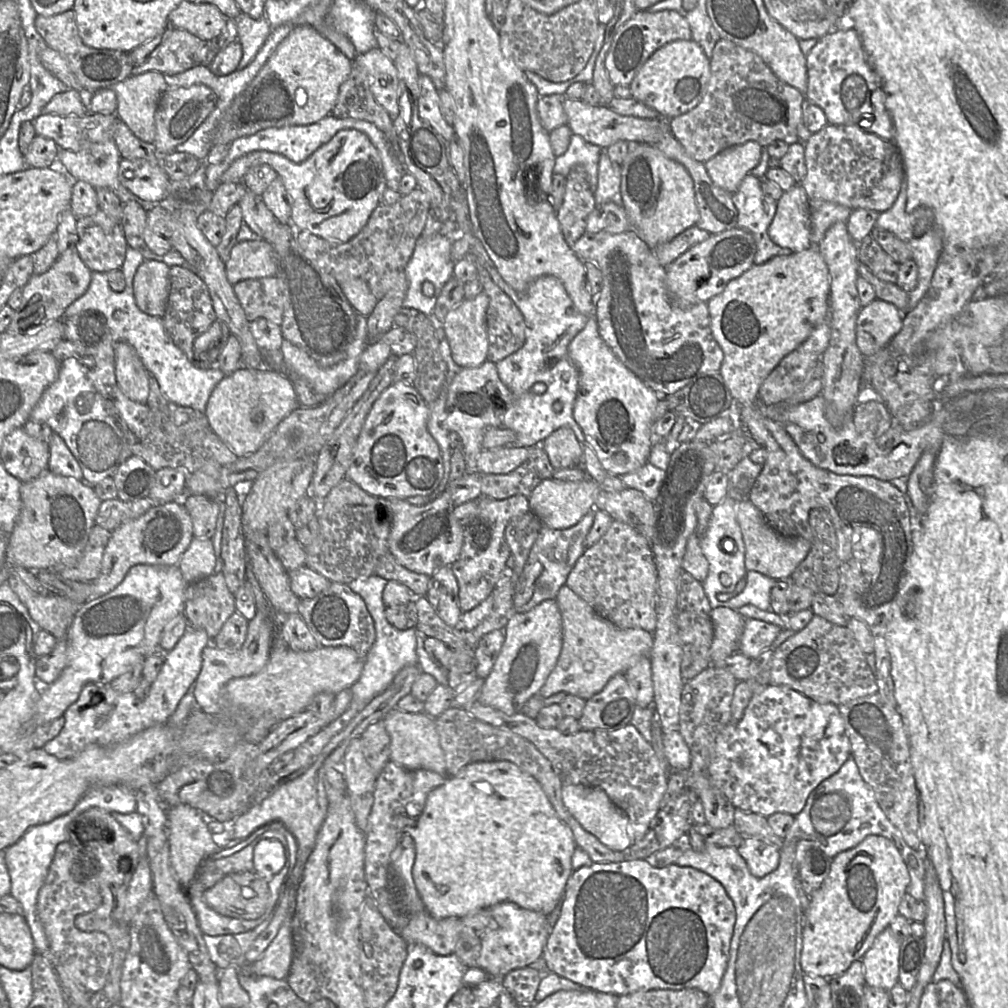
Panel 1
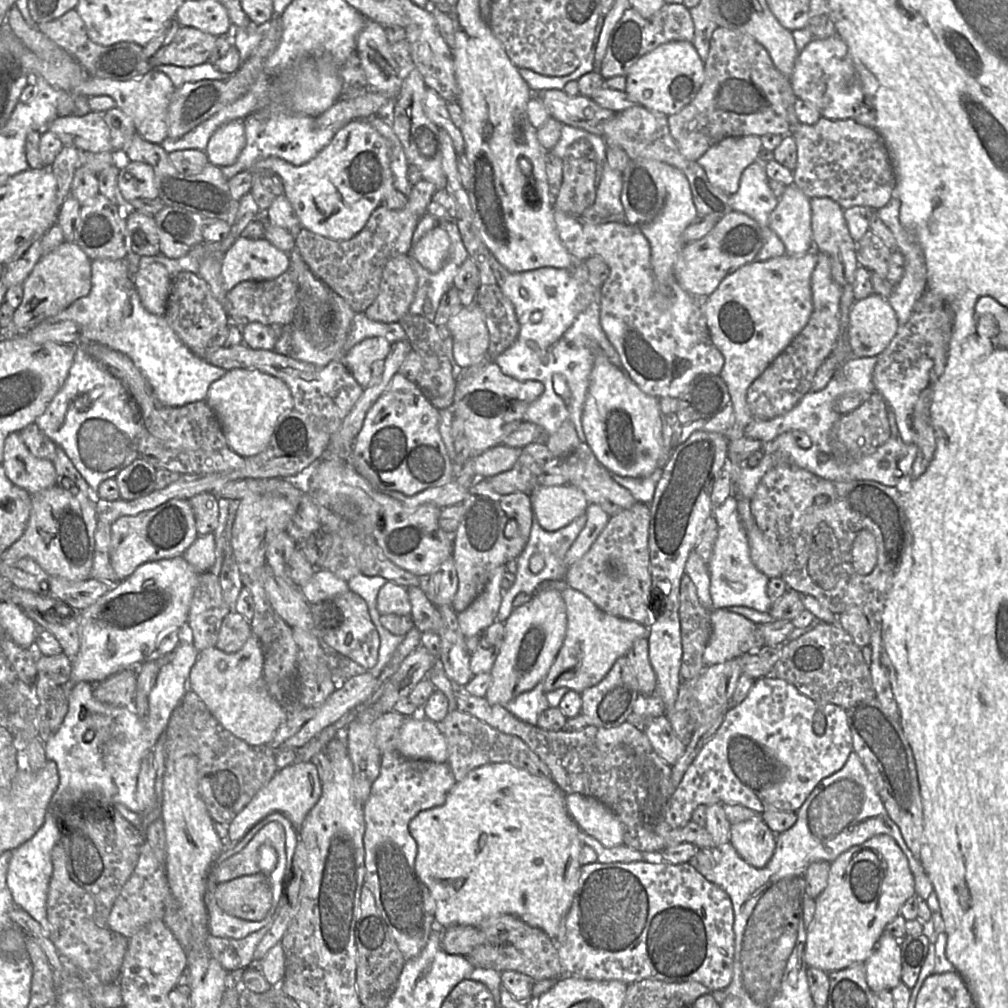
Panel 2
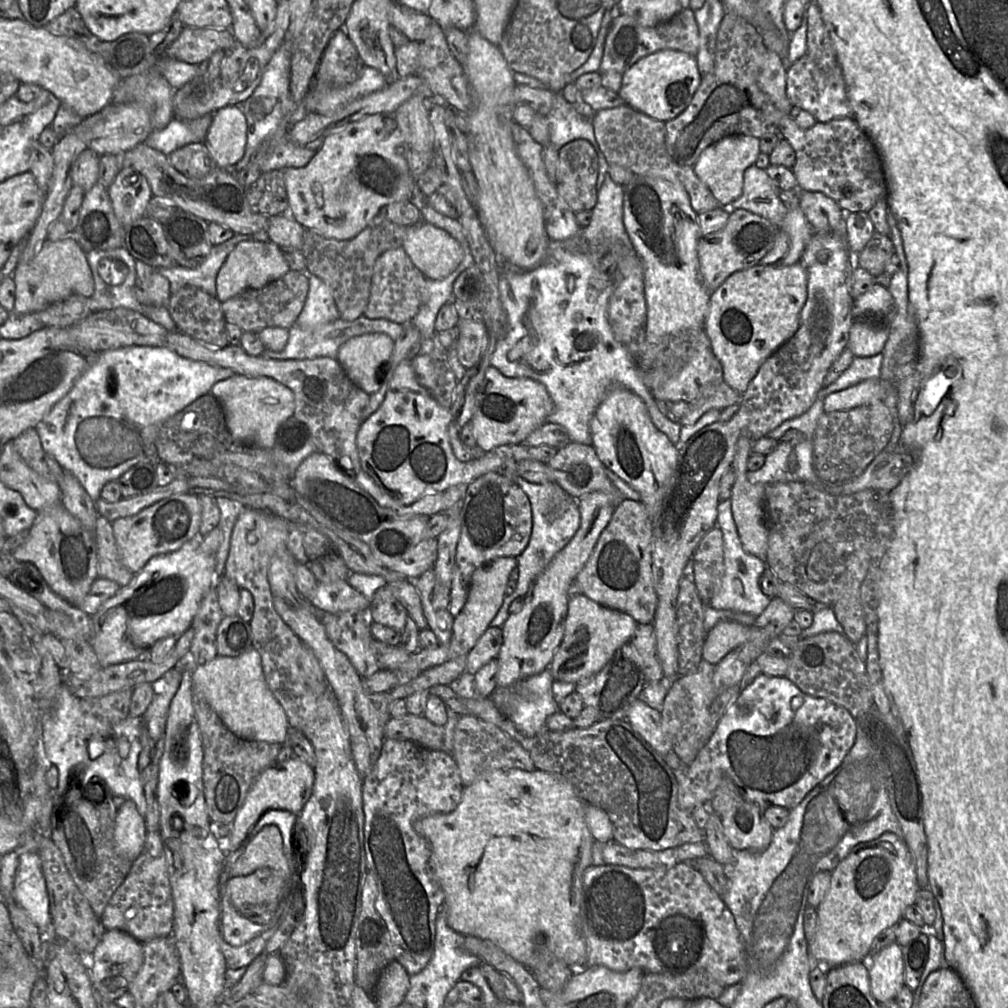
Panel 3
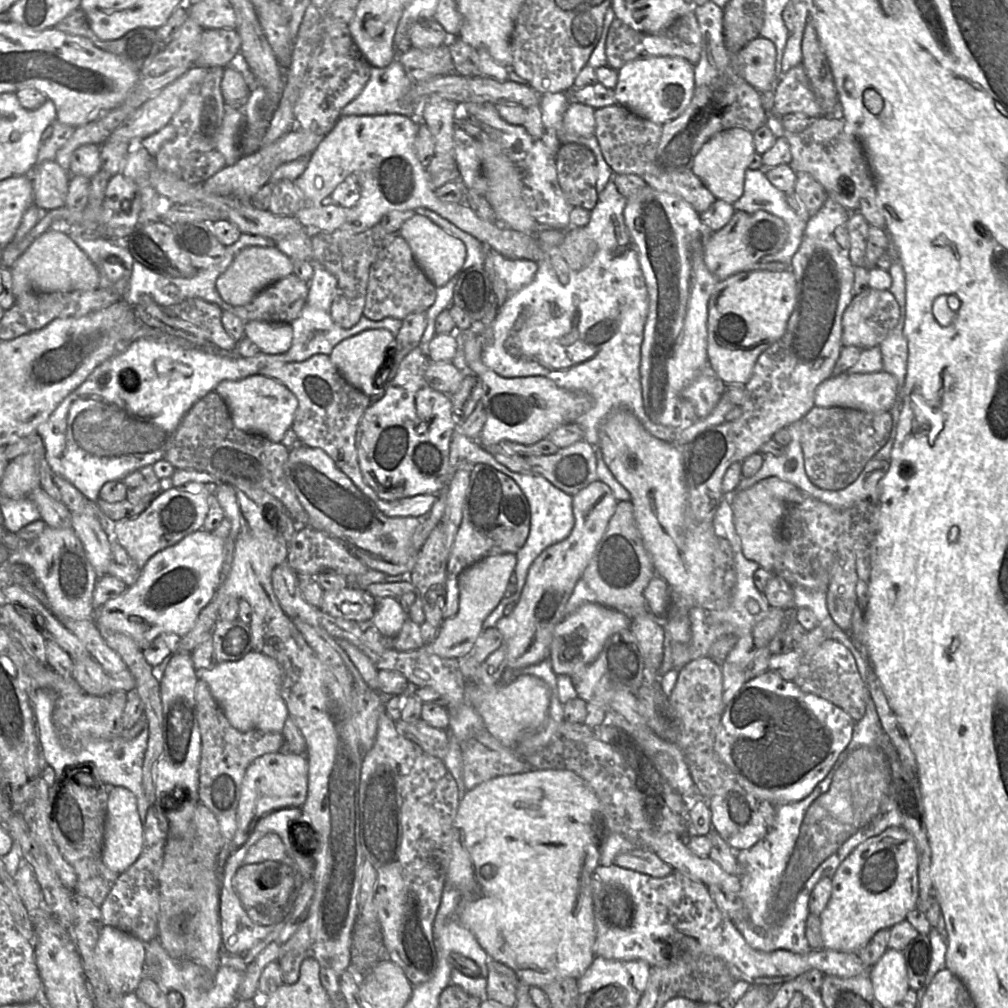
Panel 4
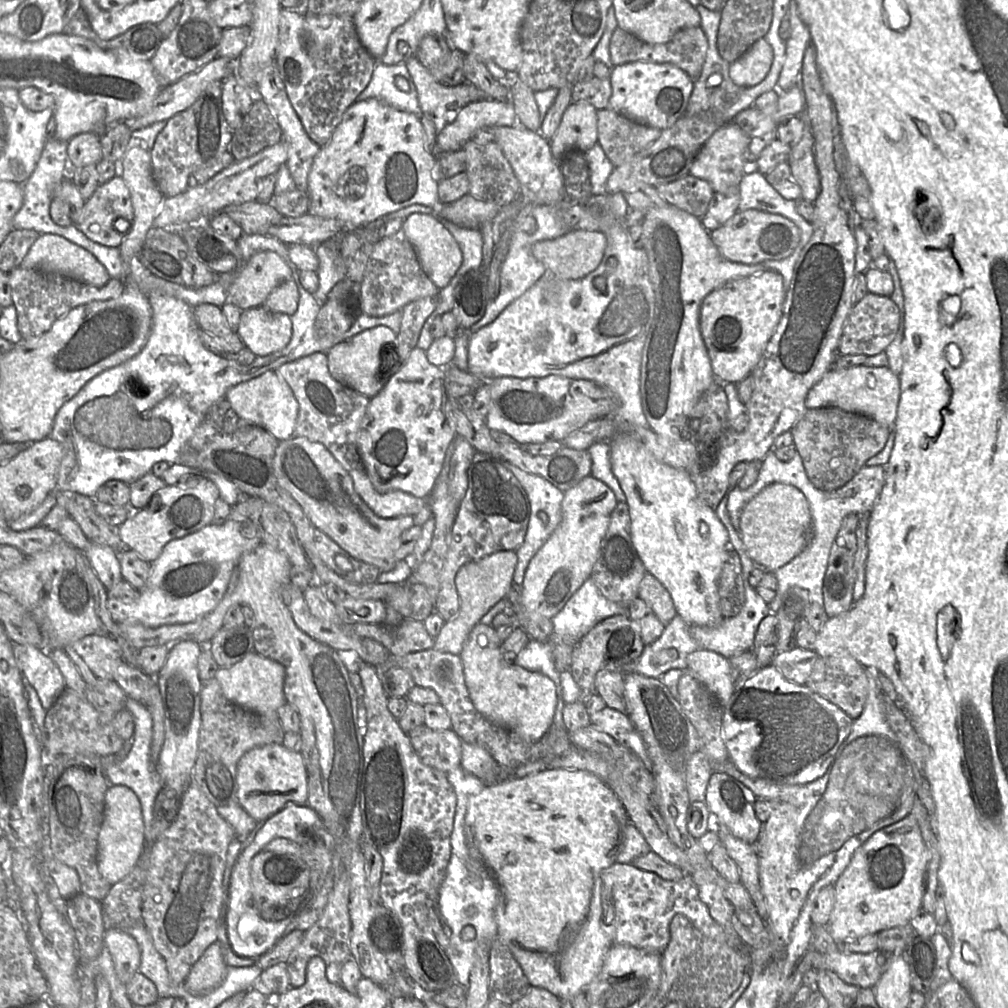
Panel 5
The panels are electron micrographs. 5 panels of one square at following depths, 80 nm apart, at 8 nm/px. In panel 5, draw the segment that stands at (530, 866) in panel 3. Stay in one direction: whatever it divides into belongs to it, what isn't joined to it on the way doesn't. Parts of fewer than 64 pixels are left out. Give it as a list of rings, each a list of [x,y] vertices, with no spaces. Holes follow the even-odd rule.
[[[546,769],[523,778],[506,778],[486,785],[479,794],[469,798],[465,815],[467,840],[479,853],[499,889],[495,908],[497,937],[511,951],[531,986],[545,989],[563,999],[584,993],[600,972],[607,952],[615,943],[614,925],[606,925],[603,920],[601,872],[616,862],[629,823],[627,812],[615,792],[596,775],[580,769]]]

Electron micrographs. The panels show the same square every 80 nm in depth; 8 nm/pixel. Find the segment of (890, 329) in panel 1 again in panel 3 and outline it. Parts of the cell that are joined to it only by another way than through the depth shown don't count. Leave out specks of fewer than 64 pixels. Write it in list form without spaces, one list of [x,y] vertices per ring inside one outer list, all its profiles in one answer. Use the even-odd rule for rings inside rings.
[[[856,318],[849,331],[847,347],[855,357],[869,357],[882,353],[889,331],[889,324]]]

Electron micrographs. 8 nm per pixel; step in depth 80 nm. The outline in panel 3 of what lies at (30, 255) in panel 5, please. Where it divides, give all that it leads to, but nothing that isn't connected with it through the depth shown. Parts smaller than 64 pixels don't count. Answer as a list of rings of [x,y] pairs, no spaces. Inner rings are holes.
[[[71,236],[58,241],[47,239],[30,261],[18,263],[12,276],[16,292],[14,311],[10,313],[35,313],[72,295],[91,297],[94,293],[94,279],[86,252]]]

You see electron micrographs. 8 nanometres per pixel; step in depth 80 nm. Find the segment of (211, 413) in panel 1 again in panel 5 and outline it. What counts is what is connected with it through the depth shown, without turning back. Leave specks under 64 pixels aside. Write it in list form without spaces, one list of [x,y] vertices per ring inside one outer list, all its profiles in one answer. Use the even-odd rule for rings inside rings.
[[[275,370],[231,387],[225,398],[240,418],[265,429],[277,440],[282,441],[294,436],[298,401],[287,382]]]

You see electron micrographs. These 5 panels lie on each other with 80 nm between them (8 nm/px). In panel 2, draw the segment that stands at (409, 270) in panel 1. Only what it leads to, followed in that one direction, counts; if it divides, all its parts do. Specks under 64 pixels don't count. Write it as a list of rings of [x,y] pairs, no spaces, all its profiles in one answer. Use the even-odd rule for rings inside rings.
[[[427,213],[423,215],[419,223],[417,224],[417,227],[412,236],[412,247],[416,245],[416,243],[422,238],[424,234],[426,234],[428,231],[430,231],[435,227],[440,227],[444,229],[451,240],[450,256],[448,261],[445,263],[445,265],[442,267],[441,270],[439,270],[437,273],[431,273],[428,270],[426,270],[412,256],[412,254],[407,254],[411,267],[414,270],[418,280],[418,286],[417,286],[415,298],[410,306],[410,313],[424,316],[432,322],[435,318],[436,311],[439,307],[442,296],[450,287],[453,286],[454,277],[457,274],[459,267],[467,258],[469,258],[469,254],[464,246],[464,243],[462,241],[462,238],[455,220],[437,220],[436,218],[434,218],[433,216]]]

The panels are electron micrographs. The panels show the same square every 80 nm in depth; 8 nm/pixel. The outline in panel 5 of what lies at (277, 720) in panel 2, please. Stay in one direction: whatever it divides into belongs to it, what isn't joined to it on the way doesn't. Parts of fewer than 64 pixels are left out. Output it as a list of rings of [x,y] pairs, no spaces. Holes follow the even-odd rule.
[[[255,651],[229,668],[218,668],[214,678],[231,703],[257,714],[277,712],[287,702],[283,693],[284,666]]]

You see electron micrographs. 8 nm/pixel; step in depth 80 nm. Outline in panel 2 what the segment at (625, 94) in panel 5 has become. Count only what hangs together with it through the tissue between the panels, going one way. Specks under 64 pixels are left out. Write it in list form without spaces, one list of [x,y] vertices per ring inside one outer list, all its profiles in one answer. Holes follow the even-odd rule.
[[[671,41],[645,54],[629,69],[625,76],[625,93],[636,105],[664,114],[668,118],[680,112],[695,98],[704,81],[704,69],[705,62],[701,60],[692,42]]]

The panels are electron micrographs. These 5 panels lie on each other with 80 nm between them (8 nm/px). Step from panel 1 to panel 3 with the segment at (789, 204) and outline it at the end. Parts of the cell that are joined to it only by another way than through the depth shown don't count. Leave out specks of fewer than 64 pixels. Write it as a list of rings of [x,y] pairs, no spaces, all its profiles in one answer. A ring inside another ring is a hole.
[[[800,206],[789,209],[780,230],[785,231],[789,237],[789,250],[782,260],[769,265],[788,266],[800,262],[802,254],[814,234],[814,229]]]

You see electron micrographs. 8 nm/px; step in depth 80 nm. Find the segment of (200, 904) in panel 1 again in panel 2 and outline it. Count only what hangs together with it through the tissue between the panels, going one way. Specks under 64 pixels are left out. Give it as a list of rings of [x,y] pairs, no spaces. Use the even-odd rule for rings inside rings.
[[[208,879],[204,901],[208,912],[208,930],[213,936],[220,938],[242,939],[254,933],[272,921],[272,915],[266,915],[261,921],[247,921],[226,913],[217,904],[215,898],[216,884]]]

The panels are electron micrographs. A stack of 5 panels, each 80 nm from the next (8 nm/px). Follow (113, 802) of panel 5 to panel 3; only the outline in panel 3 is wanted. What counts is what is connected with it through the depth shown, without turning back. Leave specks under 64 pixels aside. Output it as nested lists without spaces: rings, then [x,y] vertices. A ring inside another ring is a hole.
[[[129,799],[121,801],[115,817],[113,834],[116,853],[129,860],[135,861],[140,855],[146,838],[145,819]]]

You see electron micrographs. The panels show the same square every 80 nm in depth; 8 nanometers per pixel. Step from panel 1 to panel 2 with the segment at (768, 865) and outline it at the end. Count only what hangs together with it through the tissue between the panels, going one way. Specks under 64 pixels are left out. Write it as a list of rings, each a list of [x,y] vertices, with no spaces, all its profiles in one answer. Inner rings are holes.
[[[758,815],[731,824],[730,843],[750,865],[764,868],[775,852],[777,835],[767,825],[762,815]]]

